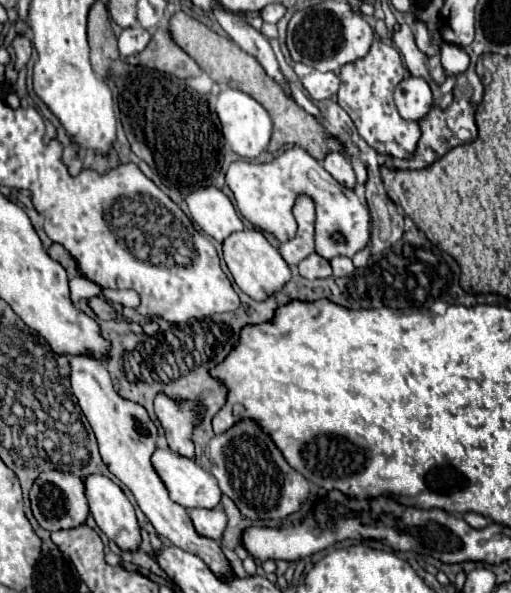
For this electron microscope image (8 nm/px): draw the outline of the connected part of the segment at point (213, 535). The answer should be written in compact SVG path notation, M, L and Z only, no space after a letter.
M193 508L193 510L189 510L189 516L193 520L197 534L211 538L215 542L219 542L223 538L223 532L227 528L227 516L225 516L223 508L213 508L213 510Z

